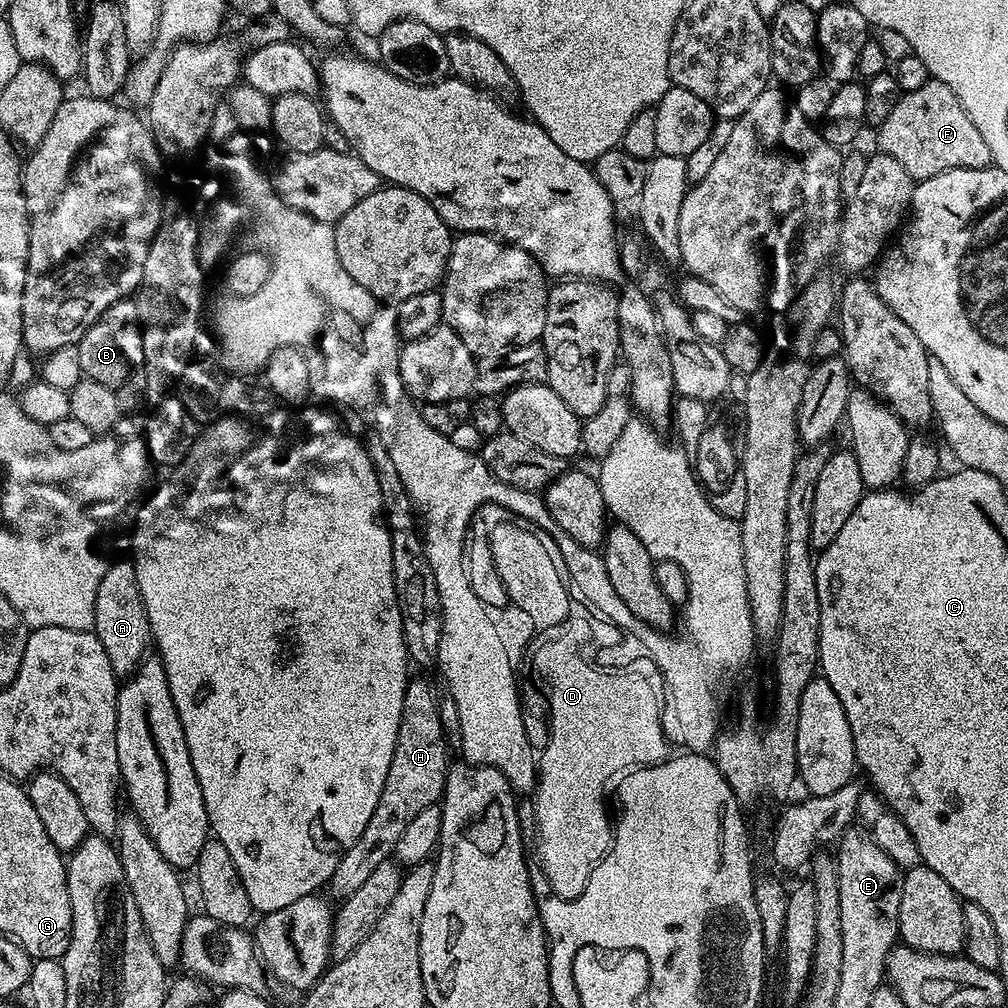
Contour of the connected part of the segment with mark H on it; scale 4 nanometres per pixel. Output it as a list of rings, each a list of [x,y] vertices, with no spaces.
[[[409,679],[408,689],[402,706],[402,722],[398,730],[398,742],[394,746],[394,758],[390,758],[390,774],[386,774],[386,786],[382,786],[382,798],[362,838],[350,846],[350,850],[340,859],[330,881],[330,889],[337,898],[354,894],[384,860],[396,851],[398,838],[402,830],[413,821],[414,816],[424,807],[435,805],[443,797],[444,784],[448,781],[448,744],[444,741],[444,724],[440,721],[440,708],[436,705],[436,696],[424,680]]]

